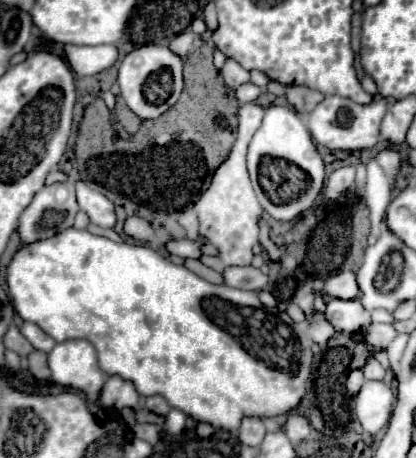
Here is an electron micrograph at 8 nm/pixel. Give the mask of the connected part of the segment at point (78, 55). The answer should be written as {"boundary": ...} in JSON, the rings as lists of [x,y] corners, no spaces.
{"boundary":[[[65,46],[65,60],[75,74],[91,76],[107,70],[117,60],[115,46]]]}

